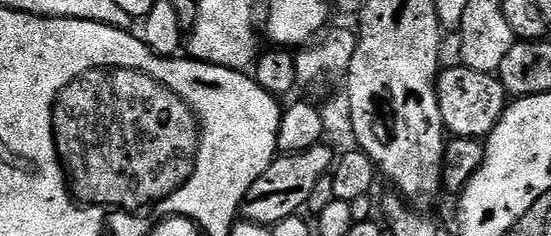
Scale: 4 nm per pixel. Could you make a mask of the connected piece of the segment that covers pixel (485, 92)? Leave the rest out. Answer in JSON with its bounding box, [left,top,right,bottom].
[435,64,509,139]

